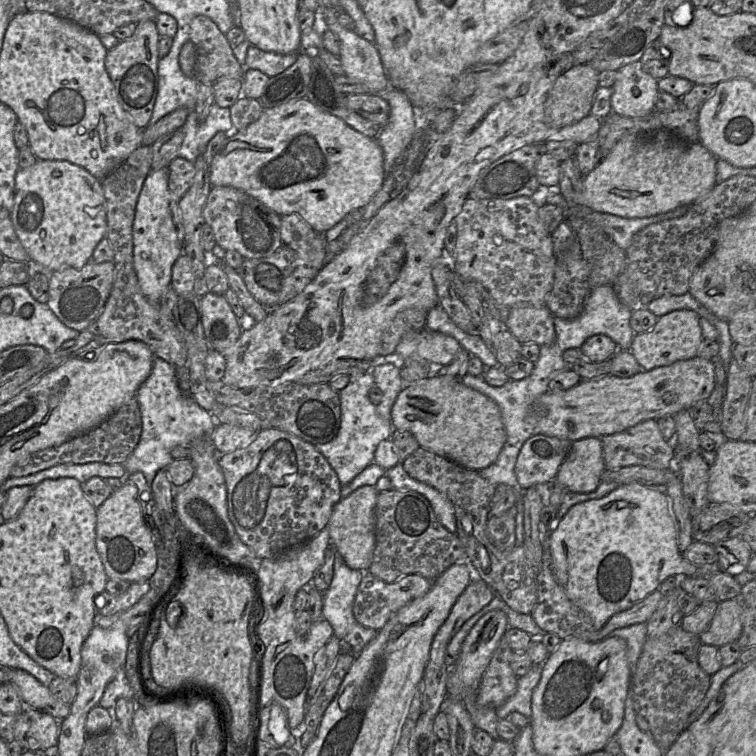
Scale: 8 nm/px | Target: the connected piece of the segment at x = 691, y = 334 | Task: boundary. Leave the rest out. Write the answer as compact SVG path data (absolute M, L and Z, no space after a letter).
M674 310L659 317L650 331L636 333L630 351L642 370L650 371L654 368L669 366L677 361L697 357L698 348L703 341L699 319L700 316L692 310Z

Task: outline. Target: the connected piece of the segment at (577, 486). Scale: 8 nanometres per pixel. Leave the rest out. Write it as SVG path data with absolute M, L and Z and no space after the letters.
M587 437L571 443L554 482L567 492L590 493L597 489L605 470L601 439Z

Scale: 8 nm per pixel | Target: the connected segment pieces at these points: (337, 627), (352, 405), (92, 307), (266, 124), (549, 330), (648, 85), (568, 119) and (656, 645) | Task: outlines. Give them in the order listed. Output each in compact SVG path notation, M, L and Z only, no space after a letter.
M332 546L329 548L334 553L334 571L331 584L323 593L322 618L330 623L334 636L344 641L356 622L353 604L364 572L349 568L337 549Z
M371 372L350 376L348 385L339 391L340 428L337 436L325 444L314 445L335 471L341 485L350 483L368 465L373 463L374 453L380 442L390 439L394 428L390 420L385 420L376 412L368 397L370 389L375 386Z
M89 261L82 268L64 267L49 273L48 307L67 327L78 332L86 329L101 314L113 288L114 262Z
M306 98L266 108L255 122L242 130L232 130L214 156L209 171L212 186L241 190L280 216L298 214L316 232L328 231L350 211L367 205L385 178L383 150L377 138L361 134Z
M516 304L509 309L504 328L522 344L549 345L556 340L554 318L547 305Z
M635 61L617 70L612 86L611 107L614 113L626 117L644 117L655 110L657 80Z
M588 63L562 73L547 94L545 123L552 128L562 128L589 115L598 83L599 72Z
M675 626L657 637L647 637L634 674L633 702L637 714L649 723L655 742L667 750L689 725L690 715L704 699L711 675L698 663L700 635Z

